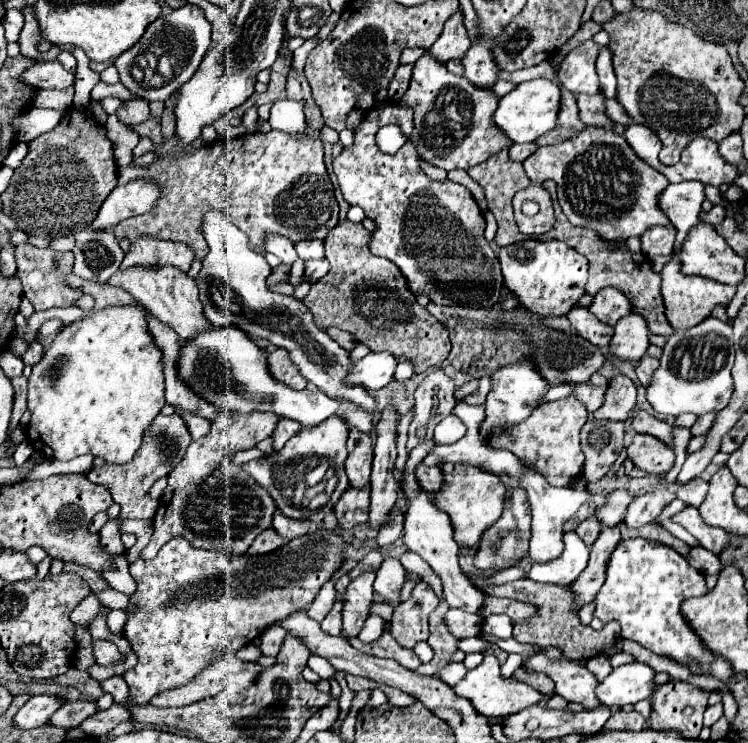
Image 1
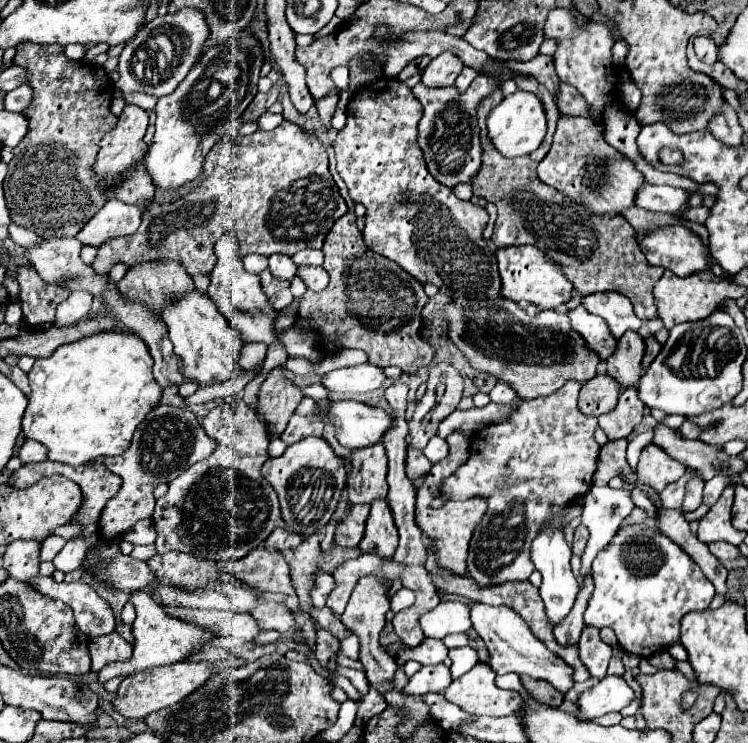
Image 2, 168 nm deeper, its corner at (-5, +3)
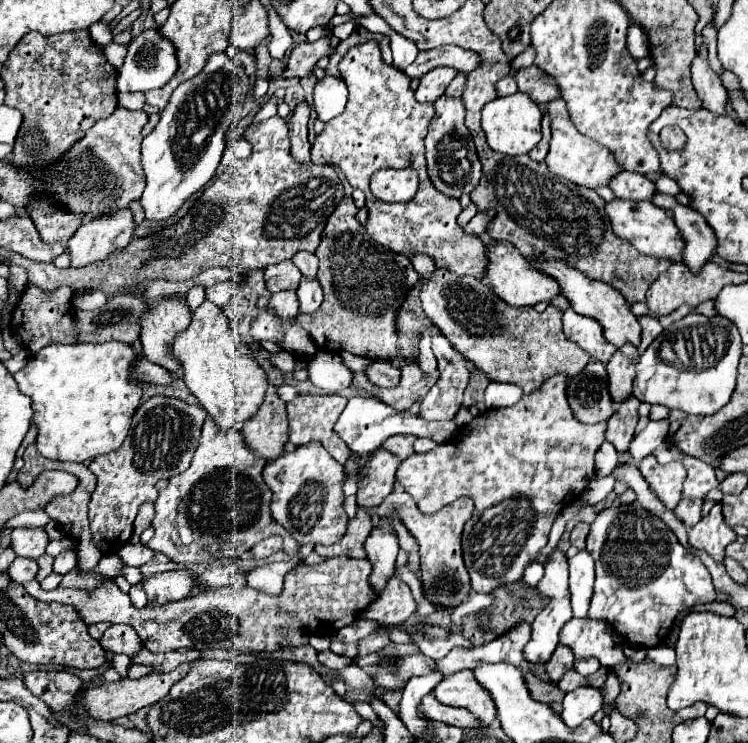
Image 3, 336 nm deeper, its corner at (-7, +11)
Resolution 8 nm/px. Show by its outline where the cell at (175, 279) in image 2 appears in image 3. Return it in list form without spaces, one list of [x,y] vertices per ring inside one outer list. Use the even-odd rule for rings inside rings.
[[[160,297],[156,301],[148,301],[148,305],[152,309],[142,317],[140,323],[142,351],[152,363],[168,369],[170,373],[178,373],[180,361],[176,361],[172,353],[172,341],[176,333],[188,327],[192,315],[188,303],[170,297]]]

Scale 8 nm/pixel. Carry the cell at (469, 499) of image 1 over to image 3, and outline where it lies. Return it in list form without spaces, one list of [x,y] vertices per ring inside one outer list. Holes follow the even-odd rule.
[[[400,485],[382,501],[382,505],[378,505],[374,509],[374,513],[382,519],[392,519],[394,515],[398,515],[402,525],[408,529],[408,533],[412,533],[412,537],[418,541],[418,553],[420,553],[418,577],[422,581],[424,597],[434,607],[454,609],[454,607],[462,605],[472,591],[470,577],[468,577],[468,571],[462,561],[462,549],[460,549],[462,529],[464,529],[464,523],[468,521],[468,517],[472,517],[472,511],[474,511],[474,503],[468,497],[460,497],[458,501],[440,509],[432,517],[422,515],[418,511],[416,503],[412,501],[412,497],[408,497],[408,493],[404,489],[400,489]]]

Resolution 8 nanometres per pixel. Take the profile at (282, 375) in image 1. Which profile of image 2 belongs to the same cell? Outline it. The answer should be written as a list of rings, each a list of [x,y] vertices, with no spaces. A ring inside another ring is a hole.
[[[278,365],[266,375],[266,381],[260,387],[260,403],[256,411],[268,425],[270,433],[280,435],[286,429],[288,419],[302,397],[302,389],[284,375],[284,367]]]

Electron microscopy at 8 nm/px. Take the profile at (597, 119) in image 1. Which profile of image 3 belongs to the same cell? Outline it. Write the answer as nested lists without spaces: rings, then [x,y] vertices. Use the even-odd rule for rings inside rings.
[[[534,65],[518,69],[514,79],[516,79],[518,91],[528,93],[528,97],[532,97],[532,101],[538,101],[538,105],[544,105],[560,97],[560,89],[554,85],[554,81]]]

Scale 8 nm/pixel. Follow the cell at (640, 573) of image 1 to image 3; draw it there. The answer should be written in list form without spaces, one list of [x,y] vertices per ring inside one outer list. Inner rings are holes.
[[[636,501],[630,505],[612,505],[602,509],[590,523],[586,551],[592,555],[596,567],[596,583],[590,599],[590,617],[608,621],[628,643],[656,647],[666,639],[680,611],[716,599],[716,589],[712,585],[708,569],[704,569],[704,563],[676,541],[676,535],[672,533],[672,529],[668,529],[668,525],[664,525],[664,521],[648,513]]]

